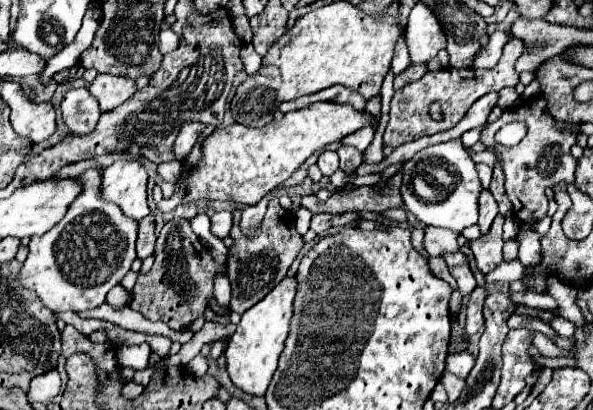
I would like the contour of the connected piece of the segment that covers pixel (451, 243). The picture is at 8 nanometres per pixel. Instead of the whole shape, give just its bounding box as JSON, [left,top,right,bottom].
[425,227,459,257]

